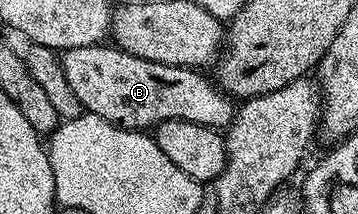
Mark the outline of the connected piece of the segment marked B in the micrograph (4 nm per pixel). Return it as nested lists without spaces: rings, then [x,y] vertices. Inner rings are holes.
[[[94,43],[62,52],[61,62],[65,79],[69,81],[73,93],[77,93],[77,101],[81,101],[84,112],[132,129],[151,129],[170,119],[193,121],[197,125],[216,129],[230,127],[237,110],[236,104],[232,96],[220,91],[208,76],[207,80],[198,70],[189,67],[174,67],[157,61],[145,61],[133,53],[121,50],[118,45],[107,46],[103,43]]]

